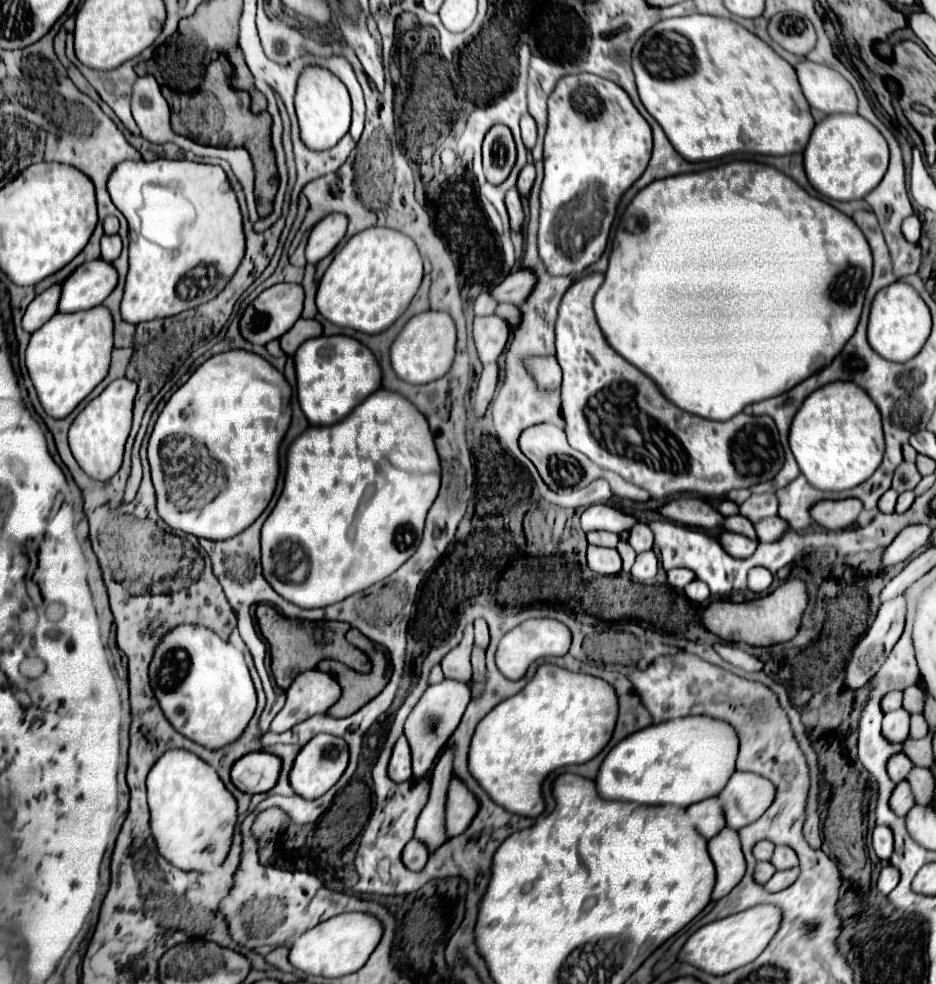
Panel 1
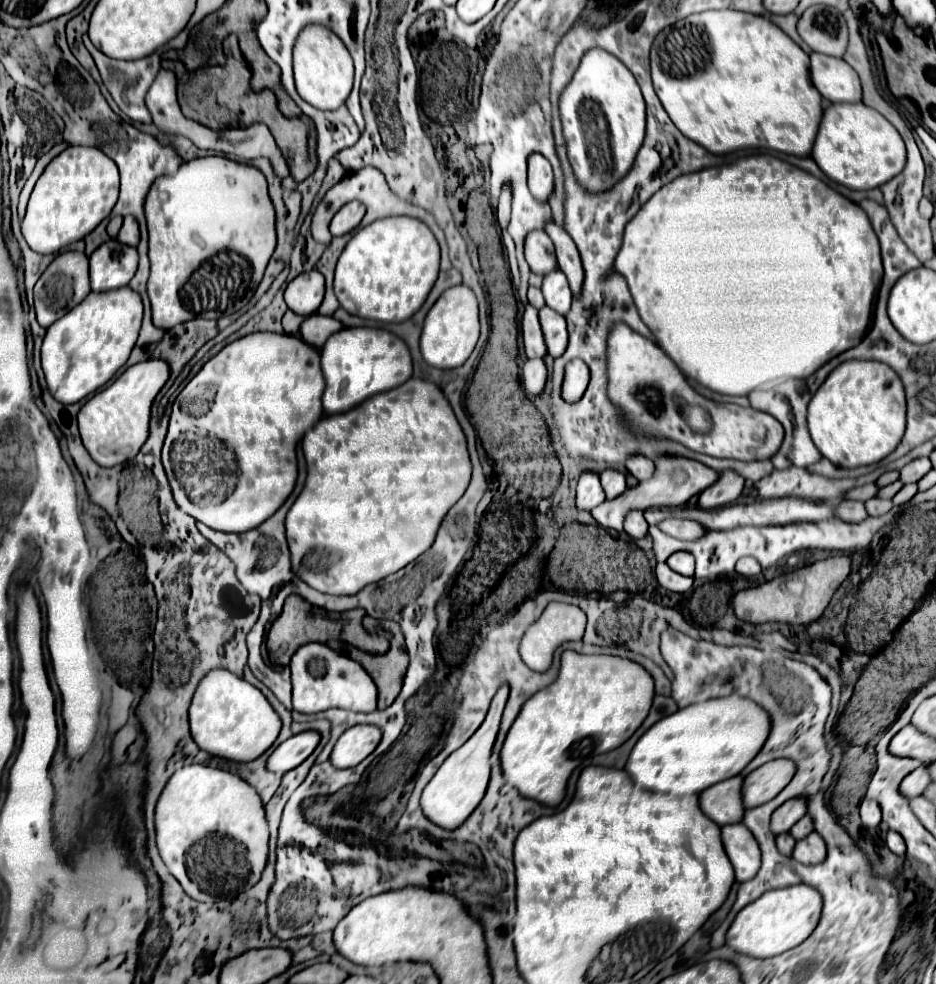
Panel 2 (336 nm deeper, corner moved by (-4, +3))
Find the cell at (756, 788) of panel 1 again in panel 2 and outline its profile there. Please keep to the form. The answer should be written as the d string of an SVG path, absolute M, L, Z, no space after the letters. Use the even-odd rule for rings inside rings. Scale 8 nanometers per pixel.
M773 759L745 777L743 803L747 809L759 807L781 793L789 785L797 767L791 759Z

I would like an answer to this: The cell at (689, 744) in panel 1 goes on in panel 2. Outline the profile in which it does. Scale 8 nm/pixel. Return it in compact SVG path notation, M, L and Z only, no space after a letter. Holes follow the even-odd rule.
M739 695L709 699L657 721L633 747L625 771L635 785L673 795L693 795L739 775L759 753L771 731L771 717L755 701Z

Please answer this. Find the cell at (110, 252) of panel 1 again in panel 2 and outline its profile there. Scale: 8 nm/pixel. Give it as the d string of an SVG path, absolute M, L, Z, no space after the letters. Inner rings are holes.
M131 215L125 217L123 227L121 227L117 239L119 239L121 243L127 243L127 245L137 247L137 243L139 243L139 223L135 221L135 217L131 217Z

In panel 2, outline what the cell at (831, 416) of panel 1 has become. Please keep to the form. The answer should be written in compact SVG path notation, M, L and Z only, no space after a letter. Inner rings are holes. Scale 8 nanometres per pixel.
M881 361L841 363L809 403L809 431L823 457L839 467L871 465L887 457L905 433L905 389L899 375Z

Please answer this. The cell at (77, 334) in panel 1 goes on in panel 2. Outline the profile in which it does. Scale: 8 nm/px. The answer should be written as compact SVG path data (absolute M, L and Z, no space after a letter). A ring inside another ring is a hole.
M131 287L111 293L89 293L71 313L55 321L41 347L41 363L51 395L59 403L77 403L103 387L129 359L139 337L143 301Z

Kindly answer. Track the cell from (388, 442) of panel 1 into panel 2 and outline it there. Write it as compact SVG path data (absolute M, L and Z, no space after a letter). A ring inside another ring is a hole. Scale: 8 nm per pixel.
M409 379L401 387L379 393L347 413L323 417L313 429L309 429L305 433L303 453L307 459L309 473L307 473L305 489L301 491L301 495L297 497L297 501L293 503L293 507L287 513L287 521L285 521L287 541L289 541L289 549L291 549L293 573L301 581L305 581L309 587L313 587L321 593L329 593L329 595L355 595L365 585L381 581L391 573L397 573L399 569L403 569L411 561L415 561L419 555L423 555L433 545L443 517L463 497L463 493L471 481L471 459L469 459L469 449L467 449L467 437L447 401L447 397L443 397L443 391L435 383L429 383L423 379Z

